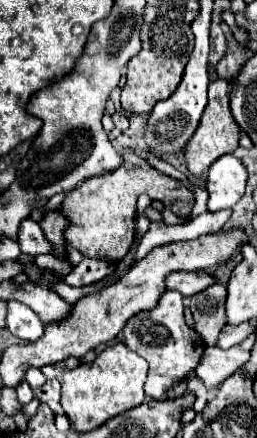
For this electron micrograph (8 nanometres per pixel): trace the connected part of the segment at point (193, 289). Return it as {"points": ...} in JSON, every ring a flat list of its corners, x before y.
{"points":[[177,271,171,273,167,277,167,289,175,289,179,291,183,297,191,297,203,289,207,289,209,285,213,285,217,279,205,271]]}

